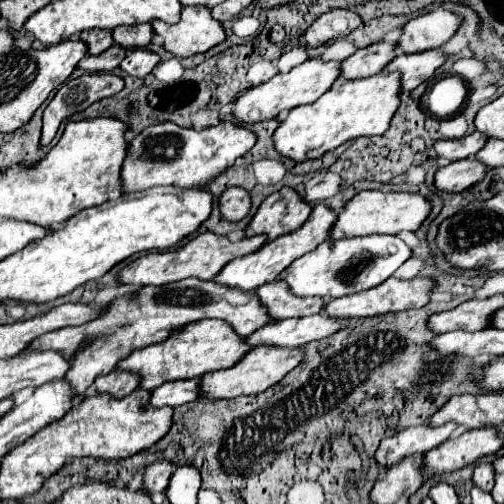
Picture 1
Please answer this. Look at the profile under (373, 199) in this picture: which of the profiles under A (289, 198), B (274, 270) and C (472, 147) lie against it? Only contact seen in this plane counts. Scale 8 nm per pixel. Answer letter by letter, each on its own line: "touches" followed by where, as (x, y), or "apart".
A: apart
B: touches (332, 226)
C: apart

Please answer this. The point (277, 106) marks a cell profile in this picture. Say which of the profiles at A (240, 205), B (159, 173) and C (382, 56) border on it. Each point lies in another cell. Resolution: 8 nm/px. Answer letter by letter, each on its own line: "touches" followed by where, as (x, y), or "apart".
A: apart
B: touches (237, 122)
C: touches (340, 69)

